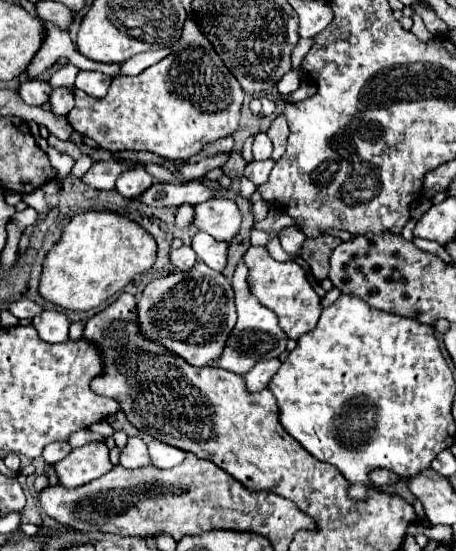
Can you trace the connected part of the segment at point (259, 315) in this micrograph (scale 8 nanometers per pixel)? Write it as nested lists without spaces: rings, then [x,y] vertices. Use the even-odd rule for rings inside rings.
[[[243,259],[238,263],[232,278],[232,290],[236,296],[236,312],[238,322],[234,326],[234,330],[230,332],[230,338],[226,340],[226,346],[220,354],[218,360],[214,360],[214,368],[222,368],[222,370],[230,370],[234,374],[248,374],[252,370],[252,366],[262,360],[262,358],[278,358],[288,344],[288,336],[280,330],[278,326],[278,318],[272,310],[264,308],[248,290],[246,284],[246,276],[248,276],[248,267],[244,264]]]

